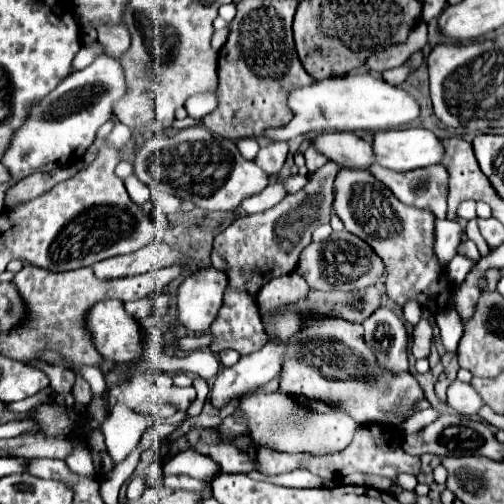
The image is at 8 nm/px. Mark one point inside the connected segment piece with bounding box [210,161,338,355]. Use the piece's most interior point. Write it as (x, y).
(256, 248)

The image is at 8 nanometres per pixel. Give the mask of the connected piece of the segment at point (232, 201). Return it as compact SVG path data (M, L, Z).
M202 125L182 129L174 137L148 137L136 151L134 173L150 189L176 195L182 201L192 201L206 211L234 211L244 197L268 185L268 175L254 161L244 159L234 141L222 139Z

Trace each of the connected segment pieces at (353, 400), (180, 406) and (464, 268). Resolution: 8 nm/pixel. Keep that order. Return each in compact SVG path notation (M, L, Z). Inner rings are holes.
M340 319L306 321L306 331L288 347L280 387L340 409L356 423L388 423L396 427L424 399L424 391L412 373L392 373L380 367L374 351L362 339L362 325Z
M173 385L170 397L168 397L168 401L174 403L177 412L186 410L194 399L196 399L196 390L192 385L189 387L177 387Z
M459 254L455 255L445 268L450 281L457 285L461 284L466 277L466 273L468 273L468 269L470 269L470 265L472 265L470 259L466 259Z

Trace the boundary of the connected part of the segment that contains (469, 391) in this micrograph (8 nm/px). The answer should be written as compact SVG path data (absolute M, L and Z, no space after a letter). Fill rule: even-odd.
M456 381L448 387L448 405L462 415L478 415L478 411L484 407L484 401L470 383Z

